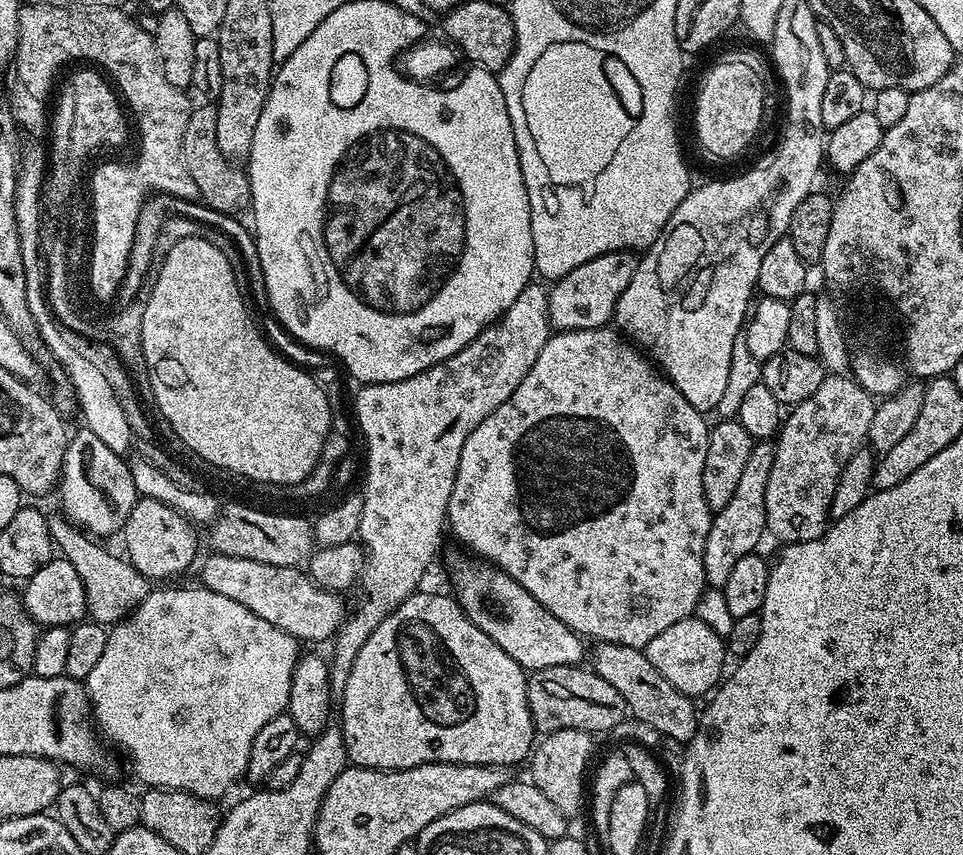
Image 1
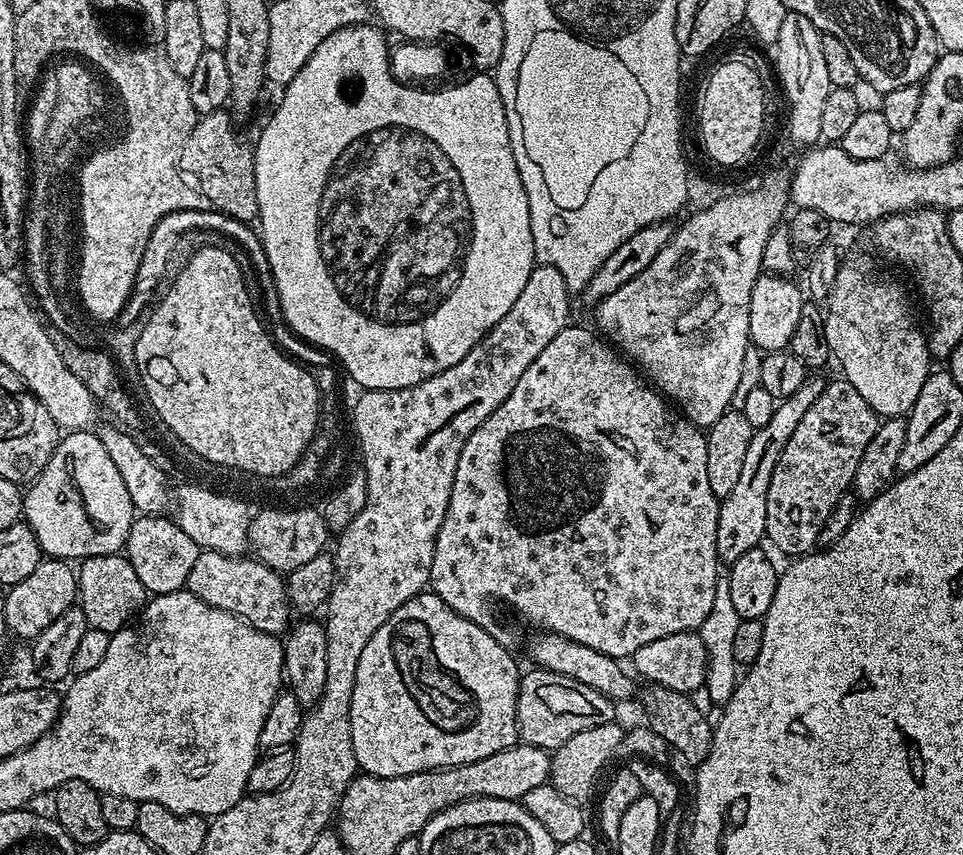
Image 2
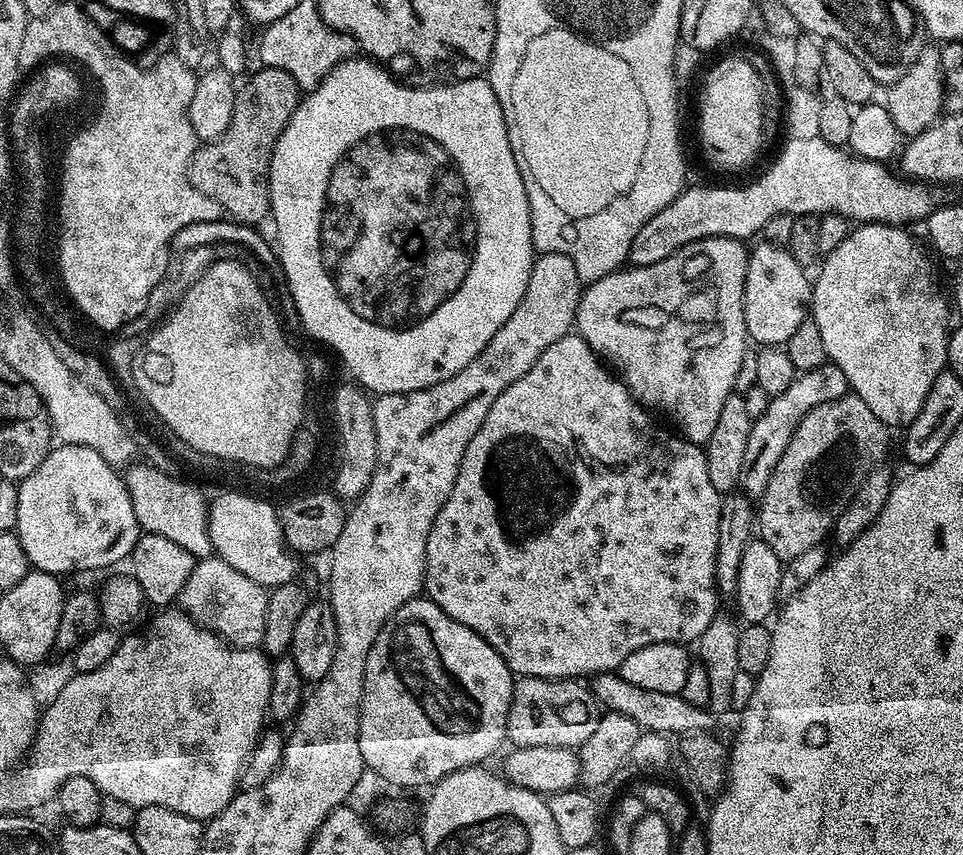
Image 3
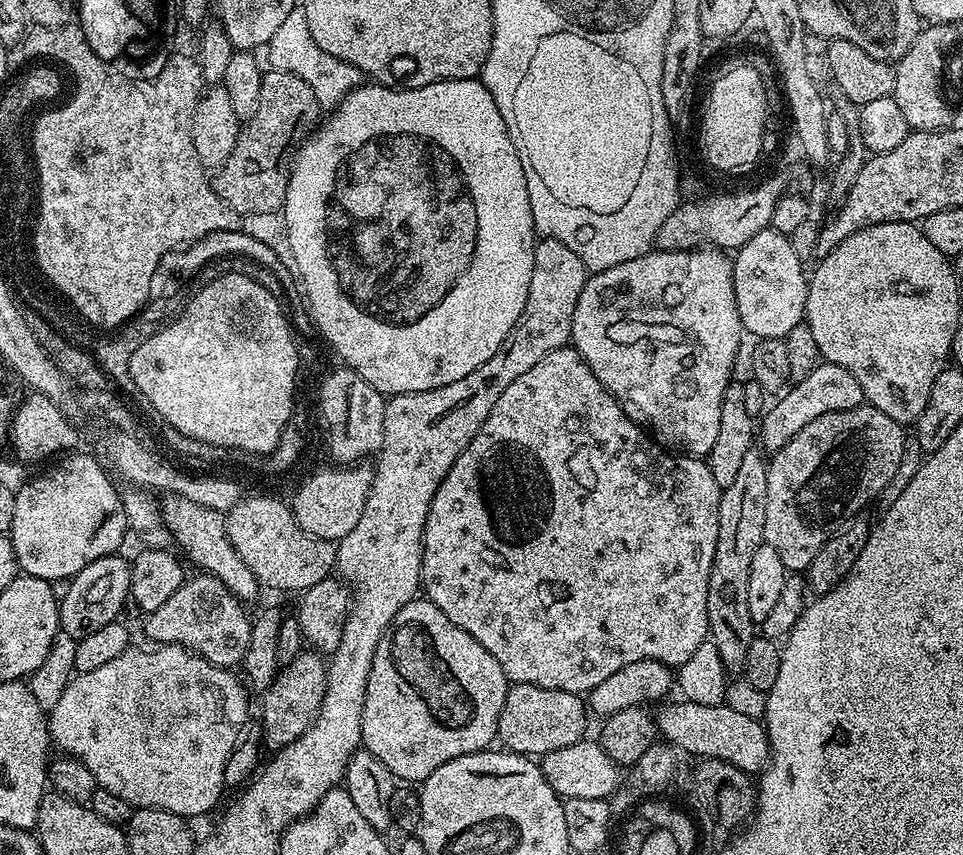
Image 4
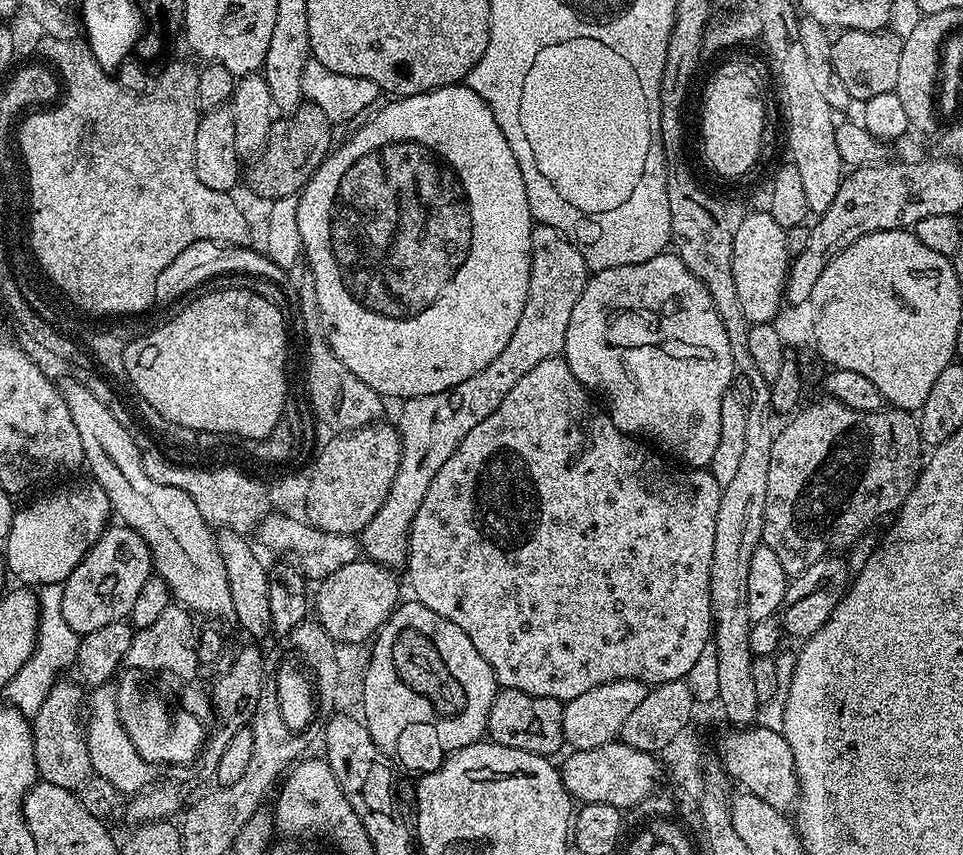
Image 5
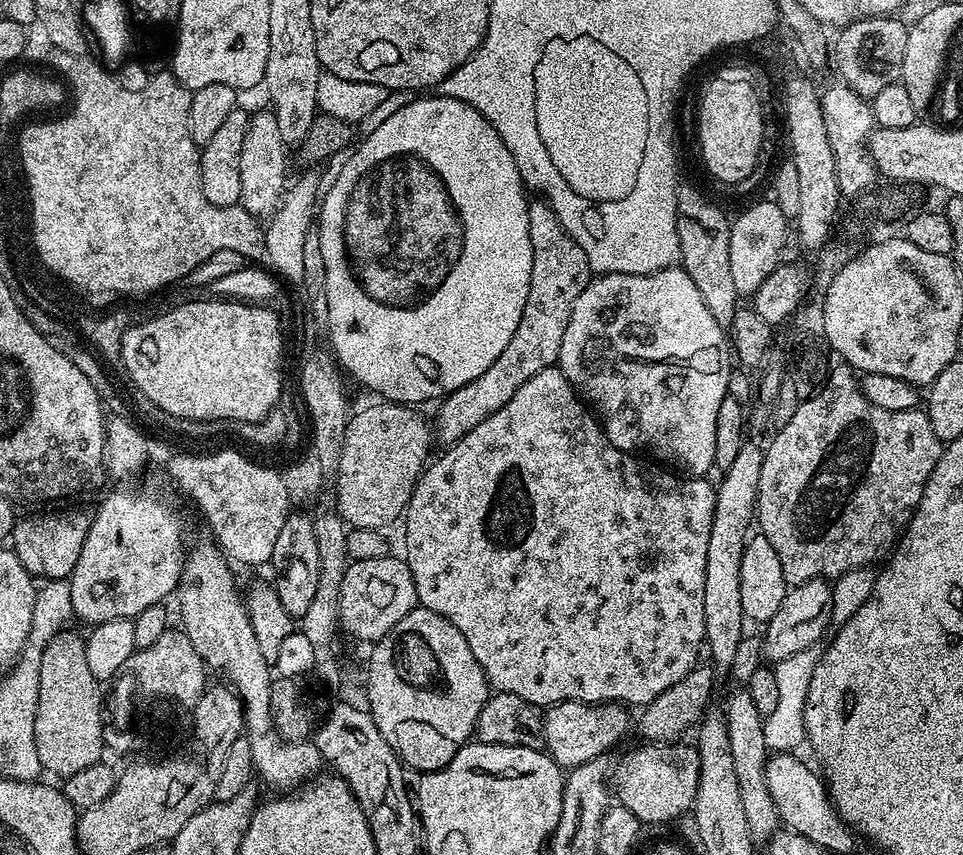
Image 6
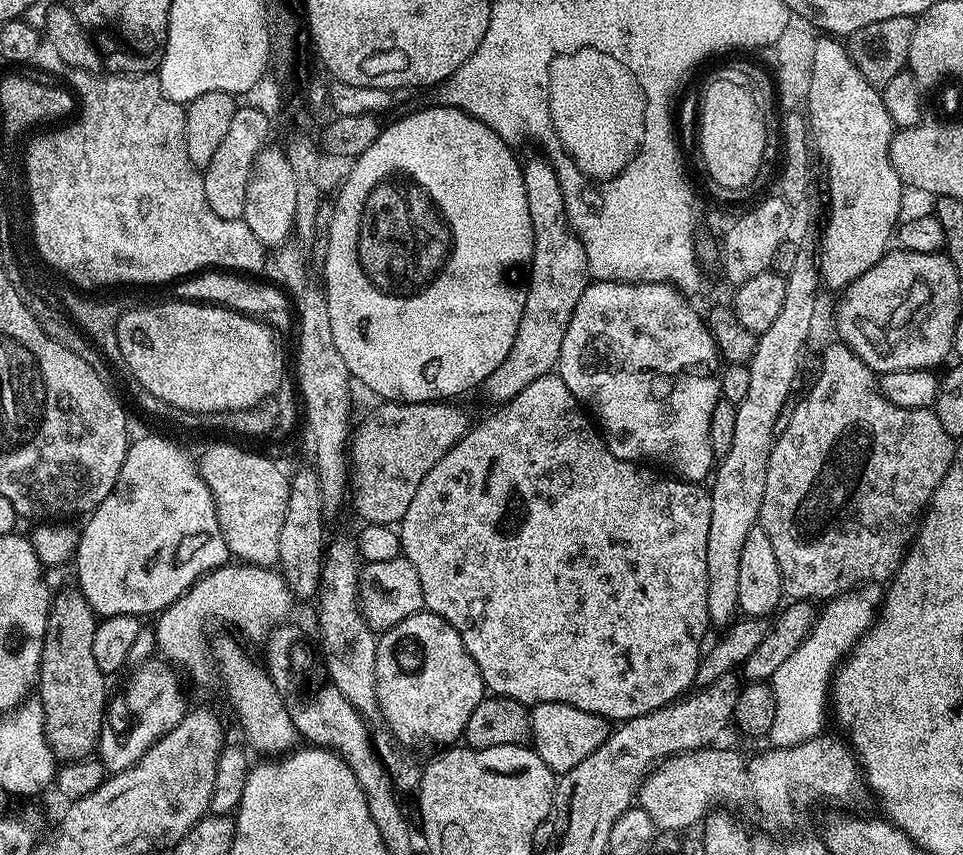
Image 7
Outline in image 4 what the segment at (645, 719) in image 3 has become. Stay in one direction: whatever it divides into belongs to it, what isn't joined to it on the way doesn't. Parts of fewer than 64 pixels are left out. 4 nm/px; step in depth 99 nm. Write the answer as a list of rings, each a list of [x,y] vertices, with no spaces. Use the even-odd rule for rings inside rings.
[[[681,699],[679,703],[665,703],[665,708],[660,713],[657,711],[654,716],[657,733],[673,749],[690,751],[693,754],[705,753],[707,758],[730,762],[730,766],[738,766],[738,770],[749,774],[764,771],[770,759],[770,745],[768,732],[760,720],[746,718],[746,714],[730,710],[727,702],[718,705],[696,705]]]

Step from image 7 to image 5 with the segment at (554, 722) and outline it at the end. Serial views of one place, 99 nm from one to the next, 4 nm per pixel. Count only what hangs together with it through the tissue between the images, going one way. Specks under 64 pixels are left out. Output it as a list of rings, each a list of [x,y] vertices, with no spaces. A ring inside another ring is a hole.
[[[622,678],[614,682],[606,682],[602,686],[594,686],[594,690],[586,690],[586,694],[578,694],[578,698],[564,704],[562,714],[562,730],[564,743],[569,749],[581,752],[594,750],[594,746],[613,743],[619,737],[626,718],[646,698],[649,685],[643,680]]]

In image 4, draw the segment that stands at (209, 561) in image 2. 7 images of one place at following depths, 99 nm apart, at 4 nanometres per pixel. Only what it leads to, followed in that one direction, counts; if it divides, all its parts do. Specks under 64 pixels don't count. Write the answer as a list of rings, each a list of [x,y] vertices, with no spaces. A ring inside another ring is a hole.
[[[189,575],[184,585],[158,610],[147,613],[144,632],[156,644],[180,644],[212,664],[229,670],[243,661],[250,642],[253,617],[245,605],[216,576]]]

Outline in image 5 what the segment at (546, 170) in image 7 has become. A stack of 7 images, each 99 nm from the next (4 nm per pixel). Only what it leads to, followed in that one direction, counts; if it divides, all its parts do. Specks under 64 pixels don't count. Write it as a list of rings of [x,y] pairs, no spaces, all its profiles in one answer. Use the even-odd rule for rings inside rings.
[[[545,224],[533,227],[530,286],[522,318],[518,318],[518,326],[514,326],[514,334],[510,342],[506,342],[502,354],[498,354],[498,358],[494,358],[486,370],[474,374],[474,378],[466,378],[466,382],[458,382],[458,386],[450,390],[410,398],[399,405],[398,474],[394,474],[394,482],[390,486],[390,494],[386,494],[386,502],[382,502],[382,510],[370,518],[358,536],[363,555],[367,559],[393,570],[405,567],[414,514],[418,514],[418,506],[422,506],[422,498],[426,498],[426,490],[430,482],[434,482],[434,474],[438,474],[446,458],[458,450],[462,438],[466,438],[466,434],[470,434],[478,422],[490,418],[490,414],[498,410],[502,398],[514,390],[514,385],[523,376],[530,374],[538,362],[546,362],[546,358],[563,353],[566,326],[570,326],[570,314],[578,298],[582,298],[582,290],[589,275],[590,270],[580,251],[558,229]]]

